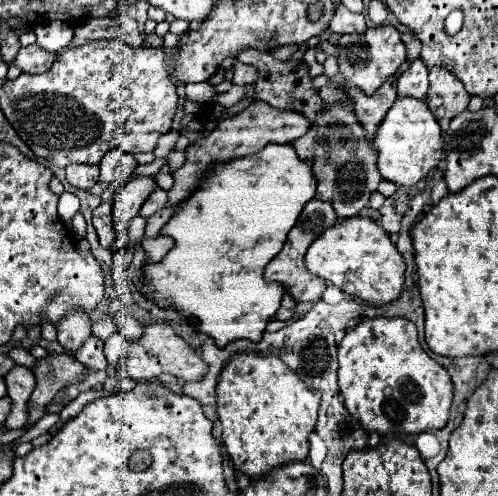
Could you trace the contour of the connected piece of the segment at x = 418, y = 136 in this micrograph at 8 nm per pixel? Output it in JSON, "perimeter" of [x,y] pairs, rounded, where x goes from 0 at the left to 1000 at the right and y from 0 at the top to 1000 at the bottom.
{"perimeter":[[[823,194],[799,198],[787,210],[747,278],[747,294],[759,306],[759,343],[767,359],[799,375],[831,375],[839,363],[855,359],[888,319],[888,270],[871,230],[851,202]]]}

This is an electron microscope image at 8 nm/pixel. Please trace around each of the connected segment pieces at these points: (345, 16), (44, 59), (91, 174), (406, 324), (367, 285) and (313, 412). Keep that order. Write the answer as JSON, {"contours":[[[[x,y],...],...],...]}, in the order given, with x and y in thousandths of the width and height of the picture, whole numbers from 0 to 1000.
{"contours":[[[[687,8],[679,12],[659,65],[675,65],[675,69],[707,69],[707,65],[731,65],[735,60],[735,36],[731,28],[707,28],[695,16],[687,16]]],[[[64,89],[64,93],[40,97],[36,113],[16,133],[32,133],[56,149],[84,149],[84,145],[100,141],[100,129],[108,125],[108,117],[112,117],[112,109],[92,105],[76,89]]],[[[141,331],[133,339],[133,363],[165,383],[185,379],[197,367],[197,335],[181,331]]],[[[727,641],[715,661],[699,665],[679,698],[679,778],[699,831],[719,843],[739,871],[843,875],[855,867],[892,863],[900,851],[908,815],[908,766],[900,750],[847,706],[835,657],[815,641]]],[[[711,435],[679,444],[647,476],[639,476],[614,508],[614,540],[687,589],[735,605],[747,617],[767,617],[803,597],[811,577],[815,532],[807,512],[787,492],[779,468],[751,444]]],[[[470,714],[446,742],[434,774],[434,823],[446,851],[446,887],[454,911],[462,915],[466,935],[498,956],[518,964],[538,956],[546,944],[566,940],[570,931],[590,931],[618,919],[618,879],[631,867],[639,843],[643,798],[631,782],[618,782],[562,722],[526,718],[526,714]]]]}

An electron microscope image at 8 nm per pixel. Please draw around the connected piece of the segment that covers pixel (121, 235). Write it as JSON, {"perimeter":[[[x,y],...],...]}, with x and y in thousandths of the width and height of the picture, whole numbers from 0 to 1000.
{"perimeter":[[[273,355],[237,387],[233,407],[229,407],[233,480],[227,488],[235,506],[259,492],[257,452],[277,431],[277,423],[285,419],[285,411],[301,395],[301,387],[309,387],[309,379],[313,379],[309,355]]]}

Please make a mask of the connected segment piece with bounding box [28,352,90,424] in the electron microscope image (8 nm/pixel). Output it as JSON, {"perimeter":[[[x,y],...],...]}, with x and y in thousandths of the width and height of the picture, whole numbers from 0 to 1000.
{"perimeter":[[[124,710],[72,726],[72,738],[64,746],[72,758],[72,782],[56,806],[56,855],[68,855],[88,839],[88,823],[100,815],[112,790],[129,786],[141,774],[169,770],[181,742],[161,734],[145,714]]]}

